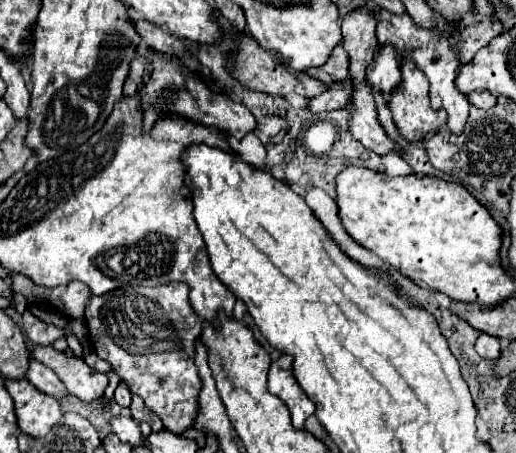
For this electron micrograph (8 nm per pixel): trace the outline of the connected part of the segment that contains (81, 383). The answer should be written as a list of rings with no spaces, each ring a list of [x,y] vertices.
[[[33,346],[33,358],[51,368],[71,396],[77,396],[83,402],[103,398],[109,384],[107,376],[89,368],[81,358],[71,358],[63,352],[57,352],[53,346]]]

